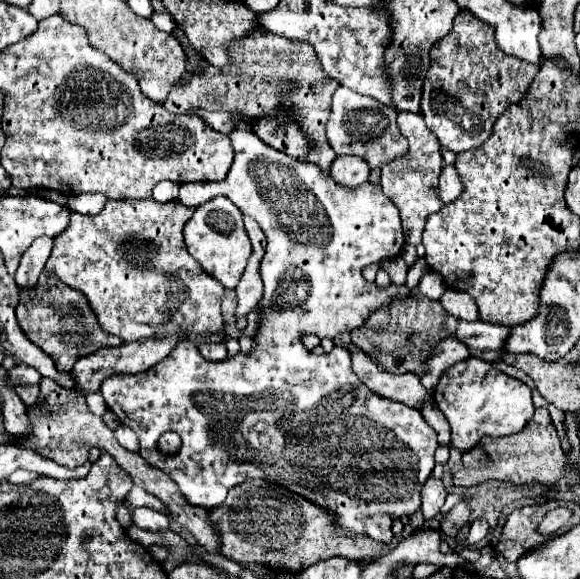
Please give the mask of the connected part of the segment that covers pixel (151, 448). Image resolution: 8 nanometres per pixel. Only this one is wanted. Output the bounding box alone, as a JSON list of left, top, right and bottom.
[101,110,437,542]

